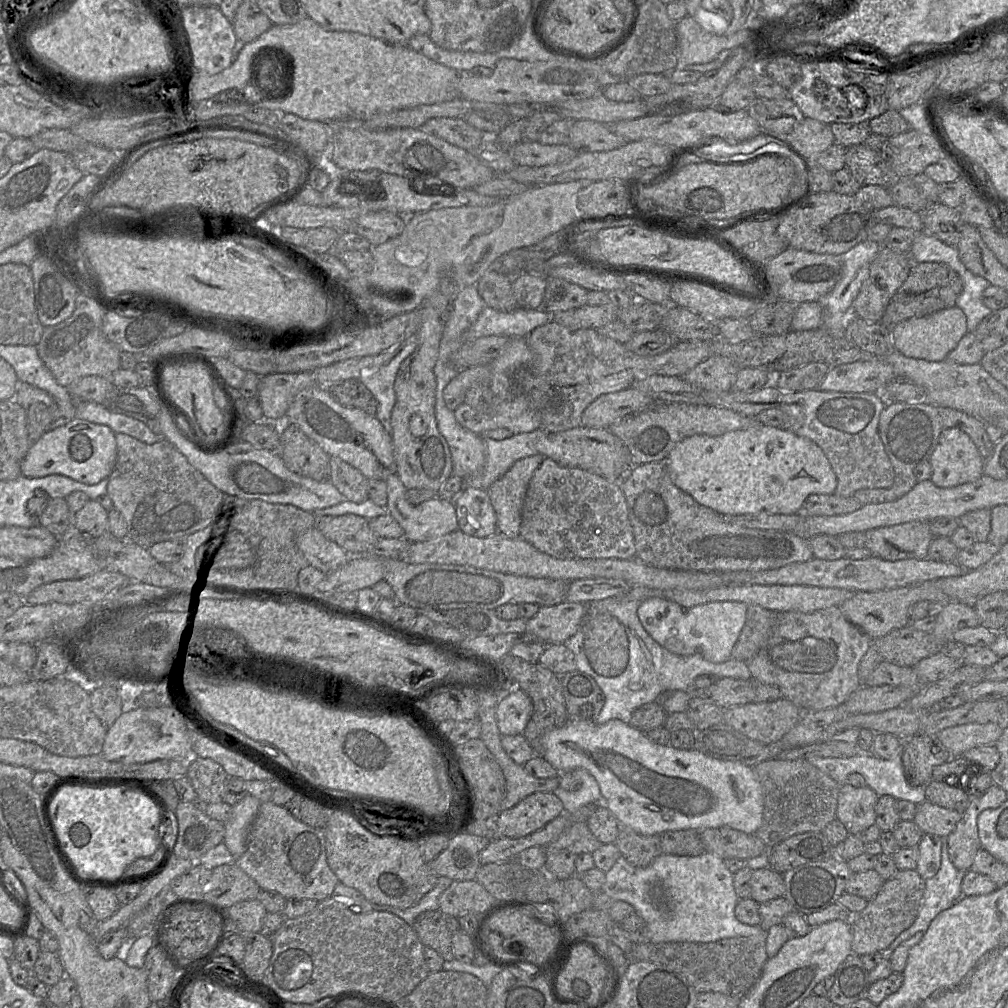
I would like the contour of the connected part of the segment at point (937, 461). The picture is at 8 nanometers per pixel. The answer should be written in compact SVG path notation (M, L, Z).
M957 427L944 430L930 457L930 480L937 487L954 487L984 474L985 459L970 436Z

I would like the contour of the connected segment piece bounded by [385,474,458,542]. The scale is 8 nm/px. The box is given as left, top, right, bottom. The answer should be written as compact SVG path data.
M396 474L389 475L385 482L388 496L387 512L403 528L404 537L409 542L424 542L436 539L458 529L455 503L453 501L443 500L436 496L418 505L411 505L405 498L407 488Z

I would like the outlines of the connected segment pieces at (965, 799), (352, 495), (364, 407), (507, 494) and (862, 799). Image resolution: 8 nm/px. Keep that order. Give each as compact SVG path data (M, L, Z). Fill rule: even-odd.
M945 775L931 780L925 787L926 801L937 806L964 812L971 800L965 790L958 785L955 776Z
M329 458L328 480L347 501L361 503L368 499L368 479L365 478L360 471L339 458Z
M357 379L335 383L326 390L341 406L357 408L375 417L378 402L372 393Z
M538 453L516 461L488 488L489 499L497 517L499 534L508 538L519 537L528 485L543 460L544 456Z
M841 785L838 794L836 819L851 835L857 835L876 822L876 804L879 796L868 786L856 788Z

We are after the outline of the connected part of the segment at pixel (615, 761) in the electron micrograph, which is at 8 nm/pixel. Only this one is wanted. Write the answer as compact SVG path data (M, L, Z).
M609 720L607 723L598 725L593 721L567 721L563 726L551 730L543 738L541 755L559 773L571 773L576 769L587 770L598 782L602 803L616 817L620 825L627 826L642 835L661 835L667 831L694 830L701 831L706 828L731 827L732 829L746 834L755 834L762 823L762 789L758 782L754 767L749 767L740 762L720 761L705 756L693 749L679 750L672 746L661 746L651 741L645 732L624 723L621 720Z

